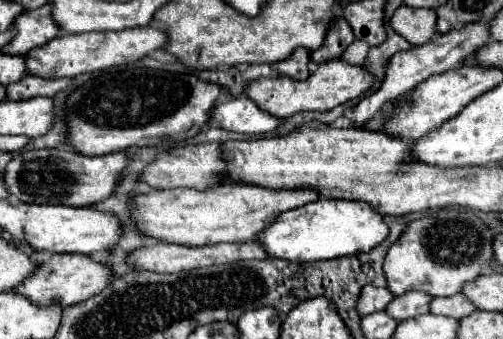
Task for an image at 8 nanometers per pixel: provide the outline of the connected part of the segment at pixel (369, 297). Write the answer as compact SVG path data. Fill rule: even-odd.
M365 285L361 289L359 299L357 299L357 313L363 317L363 315L375 313L375 311L383 311L385 305L391 299L393 299L393 293L391 291L379 289L379 287L373 287L373 285Z

